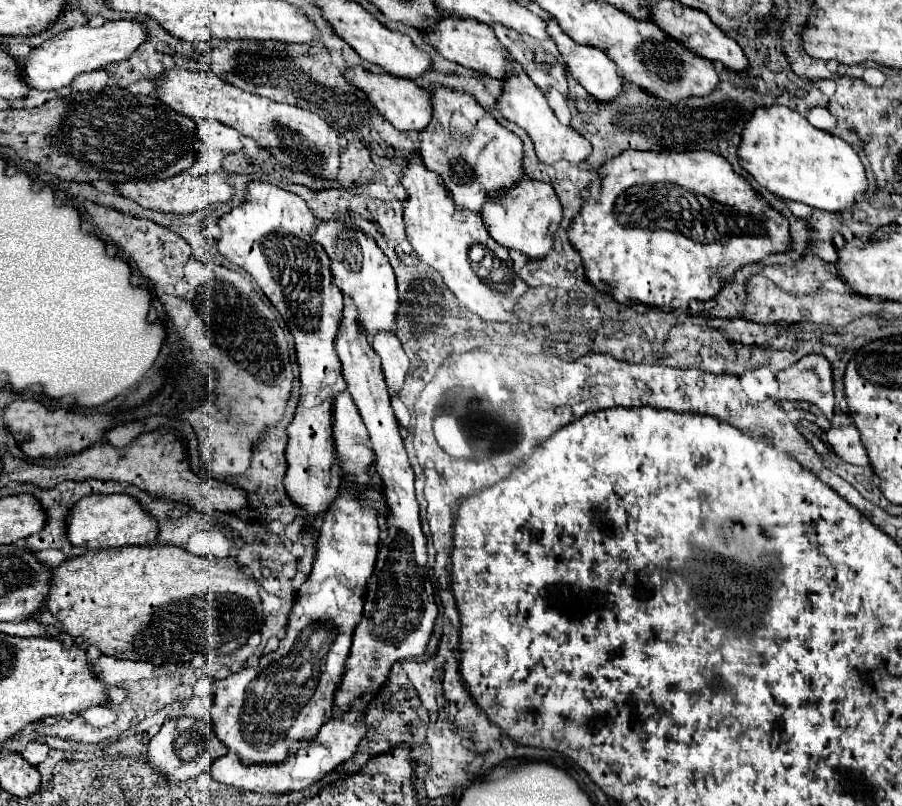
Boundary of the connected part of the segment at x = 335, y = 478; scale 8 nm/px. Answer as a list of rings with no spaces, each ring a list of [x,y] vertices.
[[[251,181],[245,191],[245,201],[217,221],[221,229],[217,251],[233,265],[243,267],[257,281],[295,337],[301,369],[301,399],[287,427],[285,487],[289,499],[297,507],[303,507],[307,519],[323,515],[339,495],[343,483],[343,469],[333,449],[333,403],[347,387],[335,353],[343,295],[333,283],[325,249],[313,239],[315,221],[315,215],[299,195],[283,191],[269,181]]]

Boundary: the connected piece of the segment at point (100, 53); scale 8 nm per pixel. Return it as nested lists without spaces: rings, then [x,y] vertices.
[[[107,21],[101,27],[73,27],[67,31],[61,31],[59,35],[47,39],[39,47],[31,49],[29,55],[19,57],[17,65],[21,69],[21,79],[31,89],[47,91],[47,89],[61,89],[69,87],[73,79],[81,73],[101,69],[107,63],[123,61],[127,59],[147,37],[145,25],[139,21]]]

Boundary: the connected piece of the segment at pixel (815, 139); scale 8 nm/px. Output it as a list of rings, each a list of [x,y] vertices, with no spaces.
[[[775,105],[757,107],[743,125],[739,165],[773,195],[805,203],[813,209],[843,211],[865,193],[867,177],[859,155],[841,139],[813,127],[801,113]]]

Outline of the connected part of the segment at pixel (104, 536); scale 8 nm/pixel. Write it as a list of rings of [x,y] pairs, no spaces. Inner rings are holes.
[[[95,493],[83,497],[71,507],[65,523],[69,543],[73,543],[73,547],[85,547],[91,551],[115,549],[125,545],[147,545],[153,543],[157,535],[155,519],[151,519],[151,515],[147,515],[147,511],[143,511],[141,505],[129,495]]]

